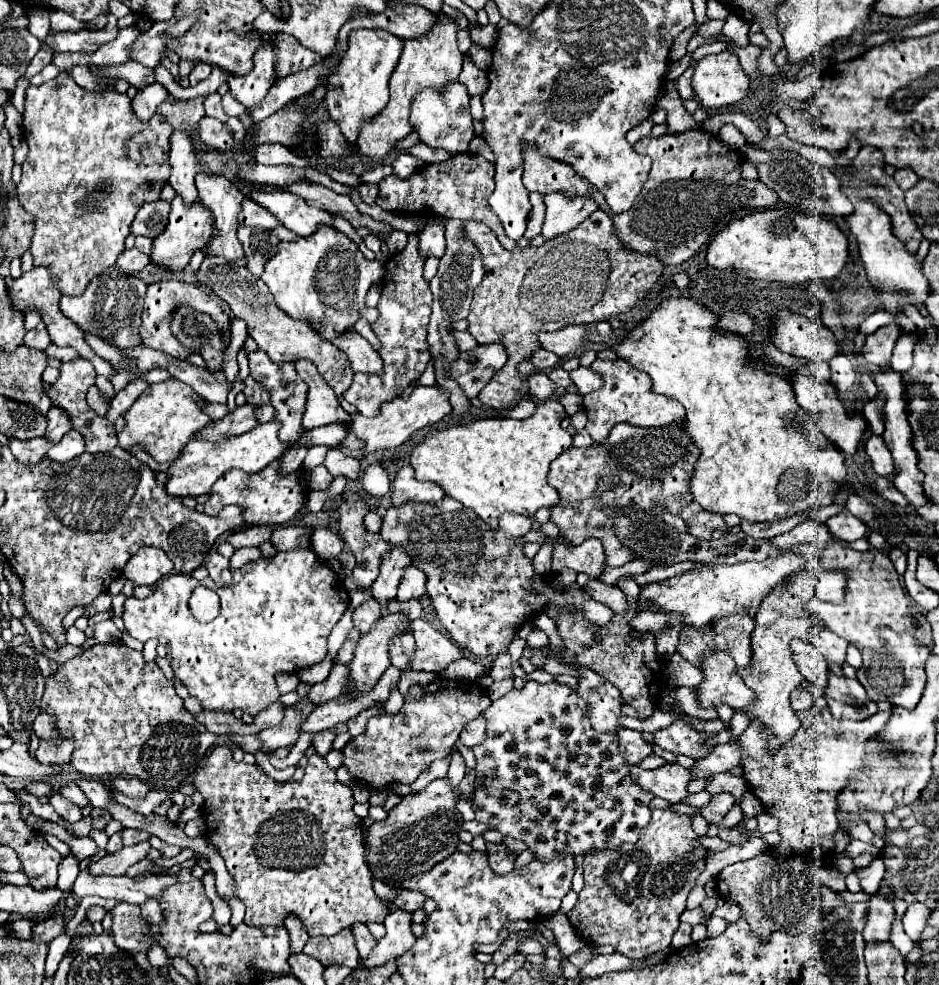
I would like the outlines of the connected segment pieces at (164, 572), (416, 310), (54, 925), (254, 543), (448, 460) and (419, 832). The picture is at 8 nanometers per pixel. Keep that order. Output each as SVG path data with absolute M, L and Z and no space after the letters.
M141 547L125 565L123 575L135 585L155 585L159 579L167 577L173 571L171 559L163 549Z
M416 233L408 235L407 247L399 251L385 263L385 283L383 293L379 299L377 309L381 311L381 317L377 323L373 323L373 331L381 341L381 359L383 359L383 377L357 373L353 377L351 387L345 391L343 399L357 407L357 411L365 417L373 417L379 411L379 405L383 401L395 399L397 393L401 393L407 385L417 381L427 363L429 363L429 349L425 343L425 327L429 323L431 315L431 291L429 283L423 279L423 259L419 255L418 236Z
M53 915L53 917L43 919L41 923L35 925L31 941L33 941L33 943L49 943L53 937L61 935L63 931L65 931L63 917L61 917L61 915Z
M255 525L255 527L247 527L229 535L227 543L233 545L235 549L241 549L241 547L261 547L261 543L269 539L271 539L271 527Z
M549 399L537 405L533 417L527 419L479 419L467 425L453 425L445 431L437 431L429 435L421 445L413 449L411 467L415 469L415 477L421 481L439 483L447 495L461 501L465 507L473 509L493 531L499 527L499 517L503 513L519 513L525 517L533 517L541 507L559 505L557 491L547 483L549 463L571 447L573 435L563 431L559 425L565 417L565 409L557 399Z
M475 773L465 775L461 785L453 789L447 779L435 779L417 795L405 795L393 809L389 809L383 821L375 821L367 829L367 845L365 859L371 869L373 879L389 883L399 883L401 879L421 875L429 871L433 865L449 857L457 851L459 831L463 829L461 813L455 809L455 799L459 795L473 795Z

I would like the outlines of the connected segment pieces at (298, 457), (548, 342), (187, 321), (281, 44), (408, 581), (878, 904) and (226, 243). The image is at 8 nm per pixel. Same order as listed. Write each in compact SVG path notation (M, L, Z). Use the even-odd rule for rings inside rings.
M299 449L299 451L285 453L283 459L279 461L279 471L281 471L279 475L289 475L295 469L299 469L301 463L303 463L303 459L305 459L305 455L307 455L307 449Z
M567 325L561 331L541 333L539 343L543 349L559 357L569 357L579 353L579 349L585 345L585 337L587 337L587 325Z
M177 307L173 311L171 331L183 347L205 359L209 371L221 371L227 343L221 339L221 331L209 315L193 311L193 307Z
M287 33L275 35L275 47L277 47L275 49L277 51L277 67L275 67L277 77L287 77L291 73L305 71L311 65L323 61L321 55L301 47L301 43L297 43L297 39L293 39Z
M405 567L403 579L397 589L397 601L409 601L409 599L421 599L425 595L425 573L417 567Z
M871 897L869 899L869 915L867 925L863 931L865 943L871 941L889 941L889 933L895 921L895 909L893 905L883 897Z
M197 175L195 179L197 183L197 191L199 191L199 197L203 201L203 205L207 205L211 211L213 211L213 217L215 217L215 227L217 227L217 235L209 239L209 243L205 245L203 253L205 255L219 255L219 257L225 257L227 261L235 263L239 261L243 255L243 247L237 239L237 229L239 229L239 213L241 213L241 201L243 201L243 193L227 179L227 177L221 177L221 175Z

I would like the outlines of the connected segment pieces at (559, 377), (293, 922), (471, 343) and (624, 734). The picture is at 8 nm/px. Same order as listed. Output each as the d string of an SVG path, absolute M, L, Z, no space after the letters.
M555 367L553 371L549 371L549 379L557 385L557 387L569 387L569 385L573 385L573 381L569 379L569 373L563 369L563 367Z
M289 915L289 919L285 921L285 927L291 935L291 953L299 953L309 937L305 931L305 925L301 923L301 919L297 919L297 915Z
M457 331L457 333L455 333L455 341L457 341L459 351L471 351L473 347L479 345L479 343L473 339L473 335L469 335L467 331Z
M621 727L617 731L617 735L619 735L619 743L621 743L621 753L625 753L625 757L631 765L639 765L649 753L653 753L653 747L643 739L643 735L639 731Z

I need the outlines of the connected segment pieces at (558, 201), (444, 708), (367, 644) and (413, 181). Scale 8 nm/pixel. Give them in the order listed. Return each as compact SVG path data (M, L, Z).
M559 191L553 195L545 195L545 207L547 211L541 235L545 239L553 239L577 227L585 217L589 217L597 209L597 203L583 195L581 199L573 199L569 195L561 195Z
M443 679L439 683L415 685L405 697L403 709L389 717L377 715L367 723L363 735L351 737L343 749L345 761L353 779L367 783L373 789L383 789L391 781L413 783L419 773L423 773L431 761L443 759L455 747L463 727L479 717L485 707L489 707L489 695L475 681L465 679Z
M393 613L393 615L387 615L387 617L381 617L373 629L367 633L367 635L361 635L361 639L357 641L357 649L355 649L355 657L353 661L349 663L349 669L351 669L351 677L349 677L349 685L345 689L349 689L351 685L357 687L359 691L367 691L371 689L377 679L391 667L391 657L389 657L389 645L393 641L395 635L401 635L401 631L407 631L411 627L411 619L403 613Z
M459 153L455 155L457 159L449 159L449 163L437 165L437 167L429 167L429 175L421 175L415 173L409 179L399 179L395 175L385 177L379 183L379 197L377 197L377 205L385 211L393 211L393 213L419 213L419 211L433 211L439 217L445 219L475 219L475 221L483 221L495 235L501 245L505 249L515 249L517 243L513 239L509 239L501 227L501 221L497 219L497 215L491 211L487 199L493 193L493 163L489 163L485 157L475 155L475 153Z

